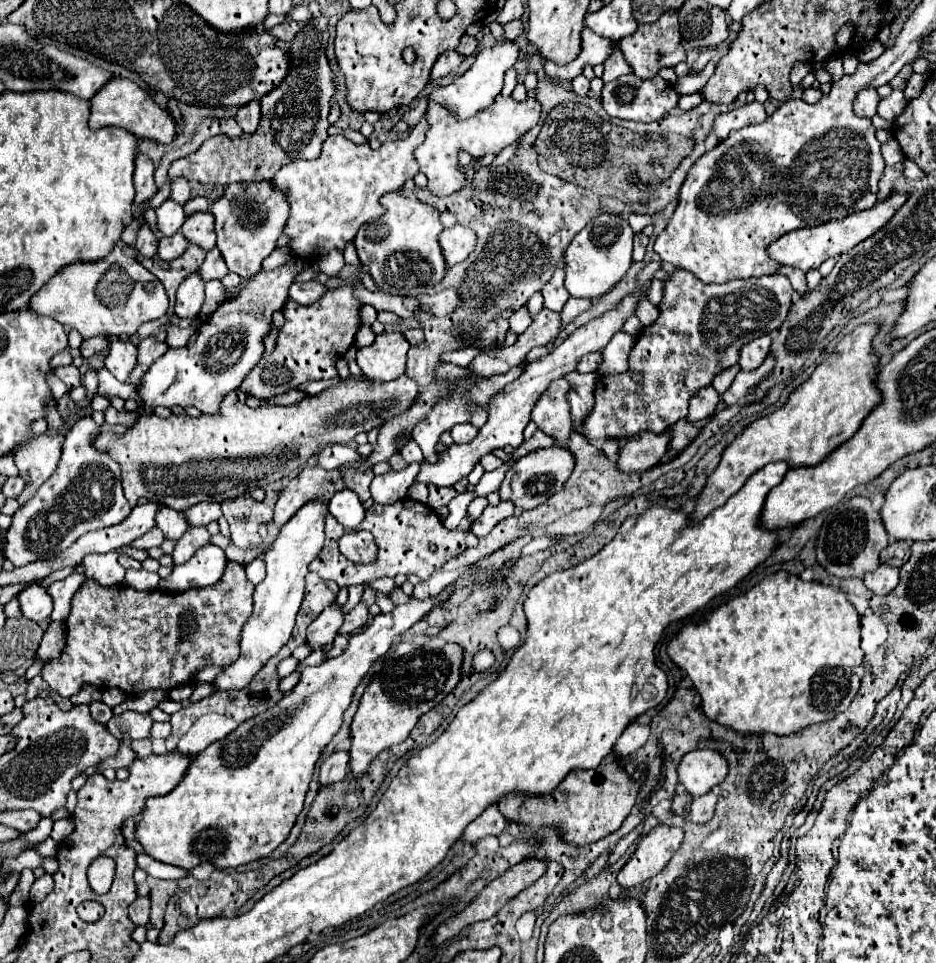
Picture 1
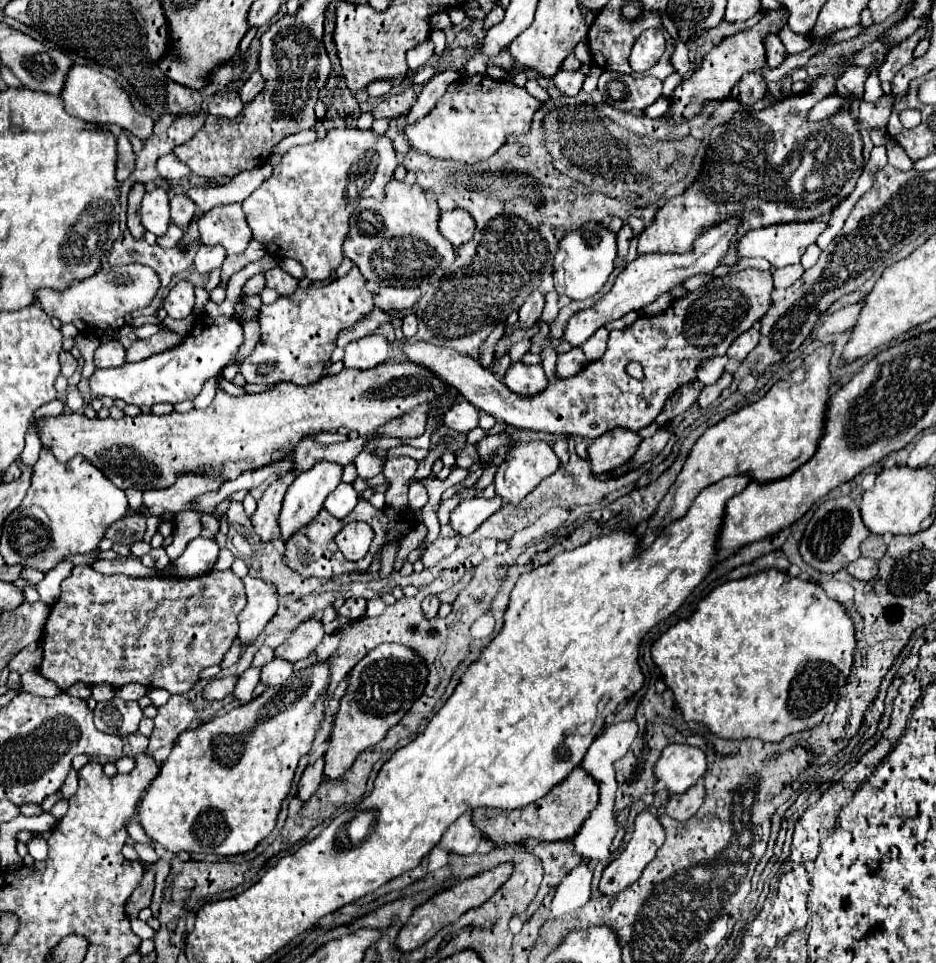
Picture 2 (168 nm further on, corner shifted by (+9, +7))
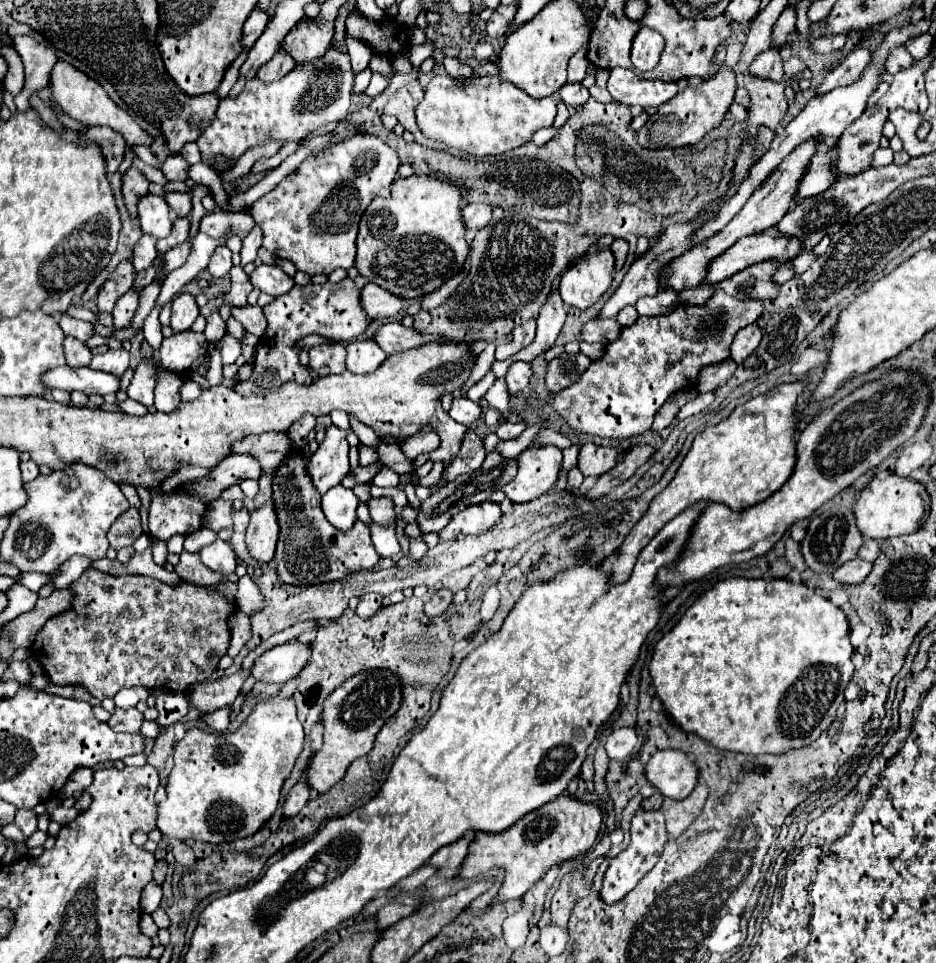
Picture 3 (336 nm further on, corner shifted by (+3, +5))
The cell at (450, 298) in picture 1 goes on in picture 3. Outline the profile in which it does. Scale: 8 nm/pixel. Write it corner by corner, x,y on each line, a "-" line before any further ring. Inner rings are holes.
367,283
361,289
361,303
373,323
397,315
403,309
405,299
399,299
397,295
383,291
383,287
379,287
375,283

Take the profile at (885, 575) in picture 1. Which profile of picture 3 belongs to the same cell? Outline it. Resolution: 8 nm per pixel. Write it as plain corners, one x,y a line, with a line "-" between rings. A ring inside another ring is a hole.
853,559
849,563
845,563
843,567
839,567
833,577
841,583
847,583
847,585
855,585
855,583
863,583
863,579
867,579
867,575
871,573
871,567
873,563
871,561
865,561
865,559

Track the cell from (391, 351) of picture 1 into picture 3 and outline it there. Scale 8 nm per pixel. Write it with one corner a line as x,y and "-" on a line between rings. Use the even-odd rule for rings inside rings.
353,341
347,345
347,371
351,373
371,373
383,361
387,353
375,341

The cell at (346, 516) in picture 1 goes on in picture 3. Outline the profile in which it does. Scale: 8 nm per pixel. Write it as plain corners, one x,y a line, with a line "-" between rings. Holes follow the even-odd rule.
343,485
333,487
321,497
321,507
327,521
341,531
347,531
353,527
357,519
355,515
357,505
359,505
359,499
355,497
355,493
351,489
345,489

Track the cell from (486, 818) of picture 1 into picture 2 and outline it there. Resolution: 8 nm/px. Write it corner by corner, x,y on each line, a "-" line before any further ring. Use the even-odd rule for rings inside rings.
467,811
445,831
445,835
439,841
439,847
445,849
447,853
471,855
475,853
479,841
481,841
481,835
477,833
477,827
471,821
471,811

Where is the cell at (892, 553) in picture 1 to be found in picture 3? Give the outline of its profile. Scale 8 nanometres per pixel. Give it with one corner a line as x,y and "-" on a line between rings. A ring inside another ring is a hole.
865,539
863,545
861,545
861,549
859,549
859,557
861,559
867,559
867,561
873,561
873,559
879,557
879,551
881,551
881,547
879,547
877,541

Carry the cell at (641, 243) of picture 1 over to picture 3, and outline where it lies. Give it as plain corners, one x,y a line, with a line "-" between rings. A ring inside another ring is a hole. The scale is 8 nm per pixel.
615,239
611,245
611,251
615,255
615,267
621,269
625,259
627,259
627,253
629,253
629,243
625,239

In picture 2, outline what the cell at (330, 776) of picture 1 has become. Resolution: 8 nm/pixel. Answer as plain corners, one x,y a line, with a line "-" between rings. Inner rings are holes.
323,759
315,761
313,765
309,765
309,767
303,771
301,781
299,781
299,785
297,785
297,799
299,799
301,803
305,803
305,801
317,791
317,787
321,785
321,781
323,781

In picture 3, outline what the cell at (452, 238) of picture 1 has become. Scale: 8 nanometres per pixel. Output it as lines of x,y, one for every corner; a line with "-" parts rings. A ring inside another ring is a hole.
471,203
471,205
465,205
461,215
463,215
463,223
467,229
483,229
489,219
491,219
491,205
485,205
485,203

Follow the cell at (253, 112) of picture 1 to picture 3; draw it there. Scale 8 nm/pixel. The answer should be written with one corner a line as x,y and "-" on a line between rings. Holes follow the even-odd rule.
279,51
275,55
275,59
271,59
271,63
265,63
263,67
259,67
257,79
263,83
273,83
273,81
283,79
293,69
295,69
295,61
291,59
291,55

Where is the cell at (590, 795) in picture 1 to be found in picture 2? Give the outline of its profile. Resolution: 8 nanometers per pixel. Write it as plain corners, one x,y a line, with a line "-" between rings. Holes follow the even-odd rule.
577,767
569,777
553,787
541,801
535,801
533,805
527,805
525,809
517,809
513,813
501,813
499,809
475,809
473,811
473,823
483,833
485,839
493,841
495,847
505,845
521,845
525,839
535,839
541,843
553,843
553,841
565,841
571,839
583,821
589,817
589,813
599,803
599,787
587,773

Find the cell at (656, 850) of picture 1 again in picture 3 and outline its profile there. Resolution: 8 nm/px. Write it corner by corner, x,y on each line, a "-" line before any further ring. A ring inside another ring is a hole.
639,809
631,821
631,843
625,851
621,851
609,865
609,869
605,871
605,879
603,879
603,889
601,889
601,897
605,903
617,903
621,901
651,869
653,865
659,861
663,847
667,843
667,831
665,831
665,819
661,811
643,811

